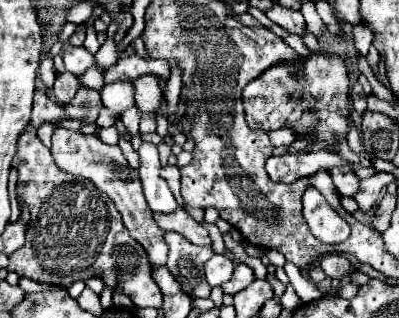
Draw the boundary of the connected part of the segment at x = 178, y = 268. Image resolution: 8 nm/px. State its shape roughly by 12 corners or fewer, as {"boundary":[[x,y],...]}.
{"boundary":[[165,233],[167,269],[189,297],[209,297],[211,247]]}

